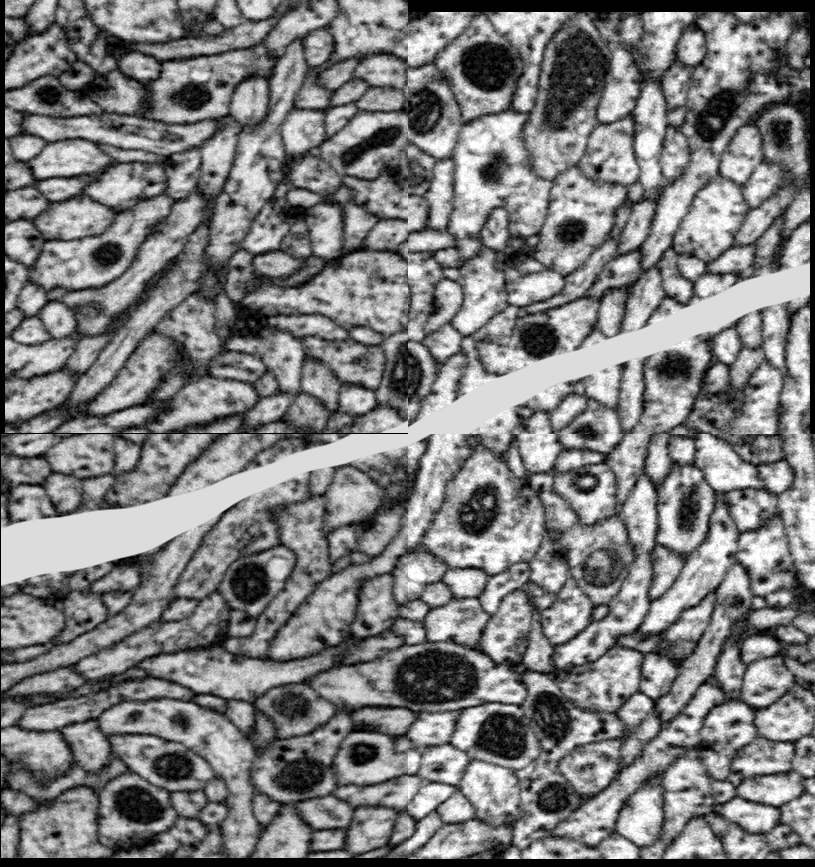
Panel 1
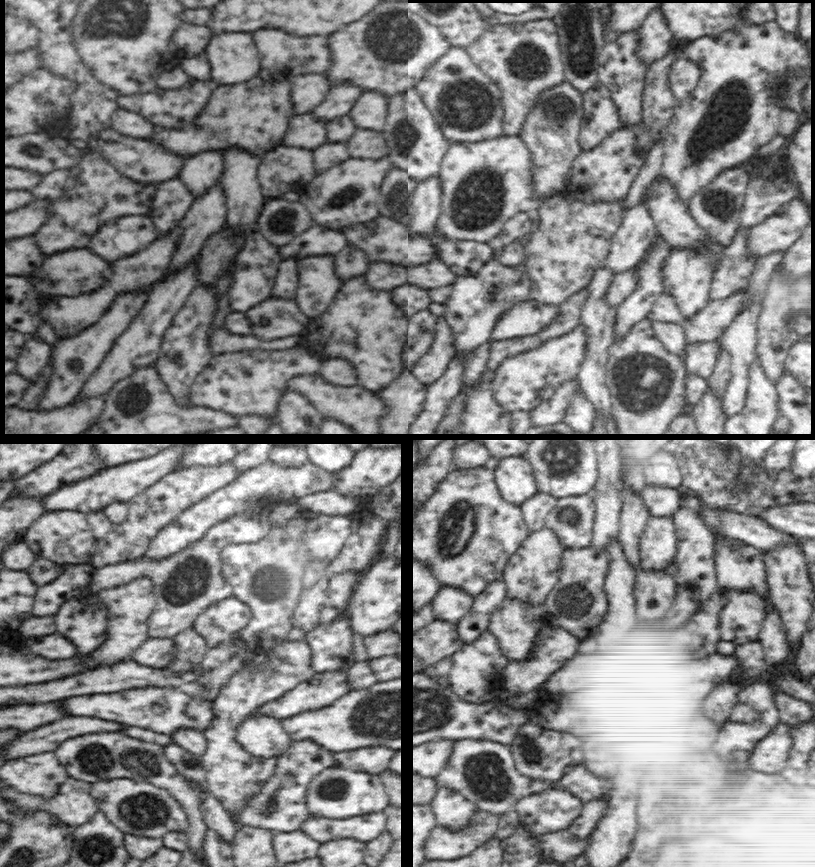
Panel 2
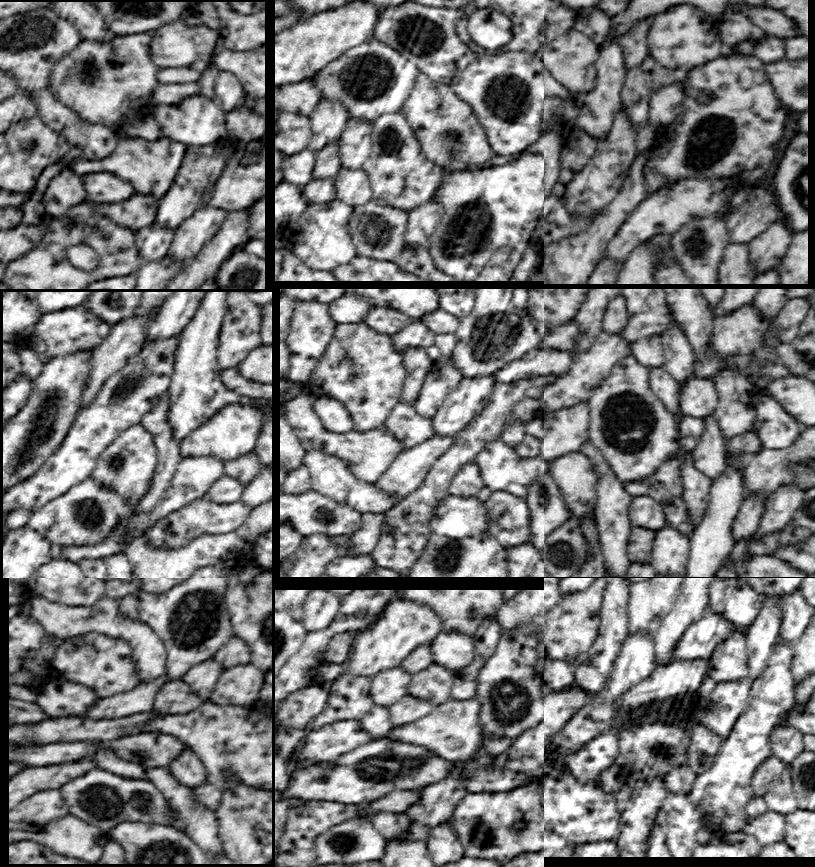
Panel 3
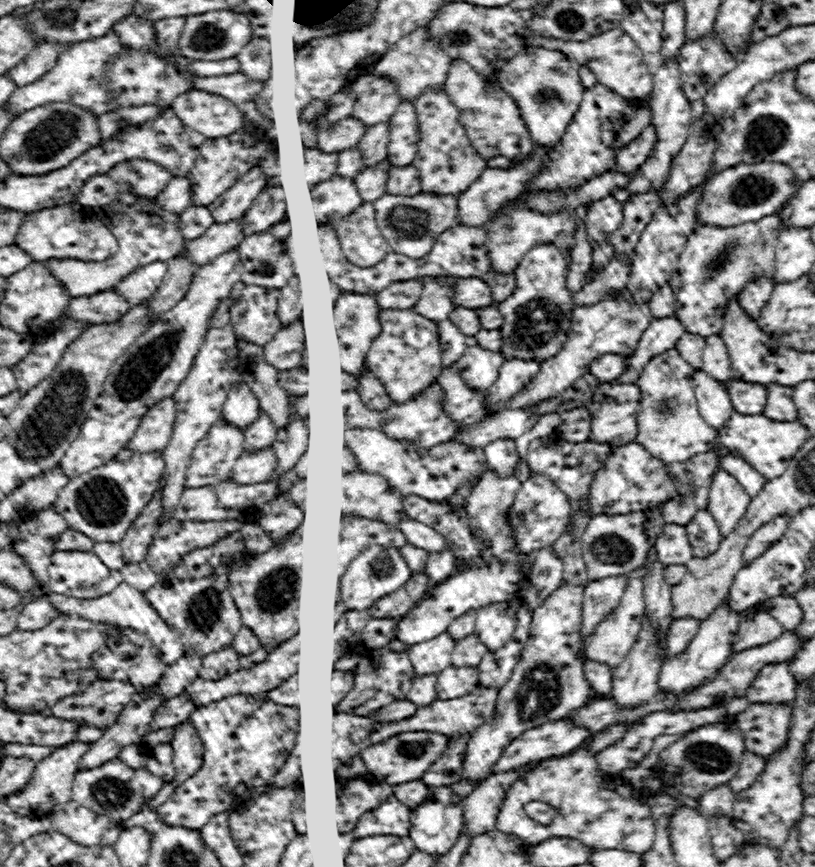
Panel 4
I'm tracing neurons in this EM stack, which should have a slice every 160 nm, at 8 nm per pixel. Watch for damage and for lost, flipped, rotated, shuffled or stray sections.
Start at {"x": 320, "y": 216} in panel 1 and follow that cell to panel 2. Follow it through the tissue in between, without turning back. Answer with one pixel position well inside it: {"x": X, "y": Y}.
{"x": 318, "y": 285}

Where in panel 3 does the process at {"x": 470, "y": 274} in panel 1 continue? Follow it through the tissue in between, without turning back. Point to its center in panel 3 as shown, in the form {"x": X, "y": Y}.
{"x": 496, "y": 333}

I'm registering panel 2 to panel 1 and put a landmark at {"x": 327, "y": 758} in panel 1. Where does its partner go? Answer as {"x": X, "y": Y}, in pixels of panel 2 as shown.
{"x": 284, "y": 794}

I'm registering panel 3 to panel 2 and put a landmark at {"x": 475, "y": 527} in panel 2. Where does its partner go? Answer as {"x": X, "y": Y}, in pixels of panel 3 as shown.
{"x": 462, "y": 569}

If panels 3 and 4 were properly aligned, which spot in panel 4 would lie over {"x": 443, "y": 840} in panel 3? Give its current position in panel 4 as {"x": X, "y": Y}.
{"x": 466, "y": 822}

